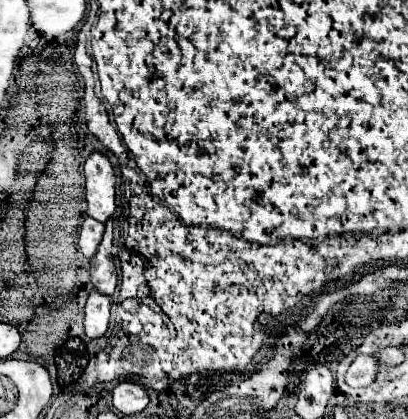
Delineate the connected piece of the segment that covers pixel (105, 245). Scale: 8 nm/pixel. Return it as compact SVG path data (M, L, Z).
M107 221L99 251L91 259L91 283L99 293L103 293L107 297L111 297L115 293L115 285L117 285L117 269L115 269L113 255L111 255L111 229L113 229L113 225L111 225L111 221Z

